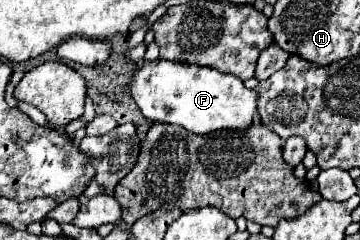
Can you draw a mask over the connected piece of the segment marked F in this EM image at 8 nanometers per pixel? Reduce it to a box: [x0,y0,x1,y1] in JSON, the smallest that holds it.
[127,60,257,134]

